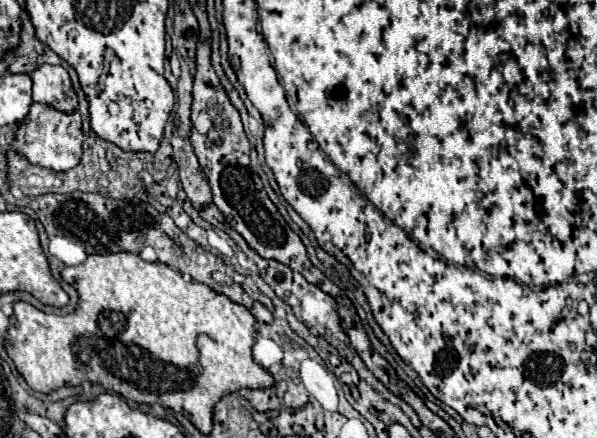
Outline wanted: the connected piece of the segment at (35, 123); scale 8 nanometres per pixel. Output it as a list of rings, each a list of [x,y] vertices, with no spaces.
[[[34,103],[26,121],[20,123],[16,133],[16,149],[34,165],[52,169],[52,171],[68,171],[80,163],[82,157],[82,119],[80,113],[62,113],[48,105]]]

